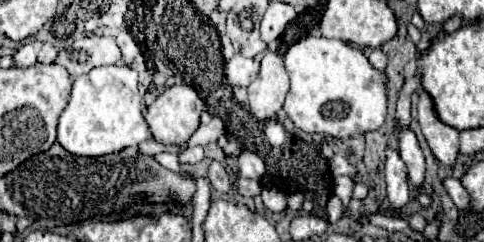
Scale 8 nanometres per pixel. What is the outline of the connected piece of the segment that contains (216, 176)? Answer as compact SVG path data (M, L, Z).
M211 162L209 166L209 172L207 172L207 178L211 182L211 186L217 190L217 192L229 192L231 190L231 180L229 180L229 174L225 170L225 166L221 166L219 162Z

